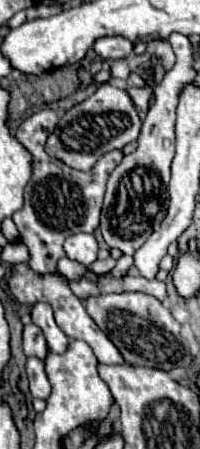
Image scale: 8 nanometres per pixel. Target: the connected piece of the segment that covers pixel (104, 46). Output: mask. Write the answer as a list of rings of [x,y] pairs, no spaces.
[[[102,37],[94,43],[94,51],[102,59],[122,59],[130,55],[134,49],[134,43],[126,37]]]

